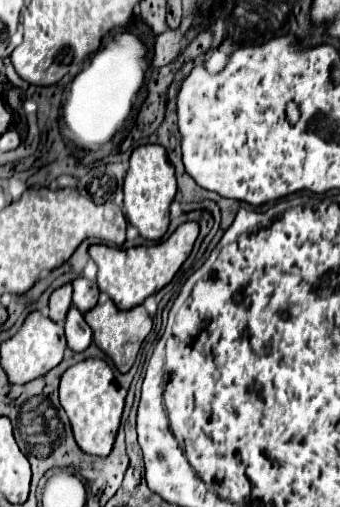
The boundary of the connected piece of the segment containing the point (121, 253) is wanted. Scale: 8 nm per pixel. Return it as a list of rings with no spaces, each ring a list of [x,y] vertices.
[[[196,221],[182,223],[166,241],[156,245],[120,249],[108,245],[90,245],[90,257],[98,265],[98,287],[104,291],[120,309],[132,309],[140,305],[146,297],[154,295],[162,287],[166,287],[172,277],[178,273],[182,263],[188,259],[194,241],[198,237],[200,225]]]

